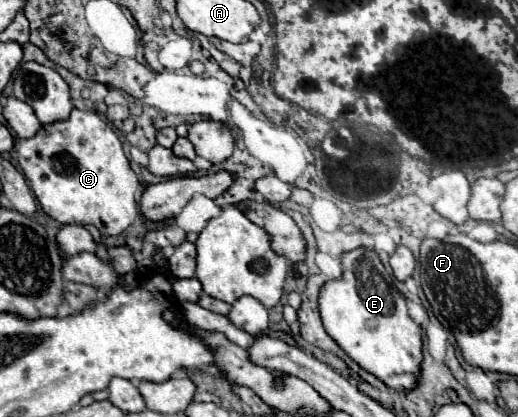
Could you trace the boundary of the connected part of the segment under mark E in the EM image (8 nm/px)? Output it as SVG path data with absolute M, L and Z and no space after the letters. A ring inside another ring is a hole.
M364 247L354 249L346 255L342 255L342 279L328 281L320 291L320 313L324 329L328 329L328 335L344 349L344 353L358 363L364 371L378 377L386 387L398 389L398 391L412 391L418 385L420 379L420 365L422 365L422 329L410 319L406 311L406 299L400 295L400 291L392 285L394 277L386 273L382 261L374 251L368 251Z

